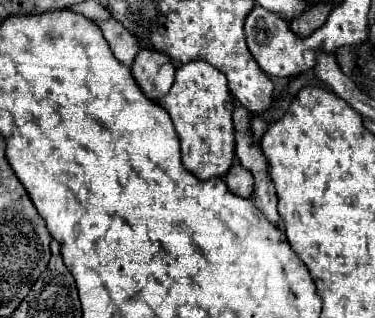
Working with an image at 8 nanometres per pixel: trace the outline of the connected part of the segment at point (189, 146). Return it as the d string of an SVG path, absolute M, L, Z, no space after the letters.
M191 61L177 69L171 91L159 101L171 115L181 141L183 167L197 179L225 177L235 159L235 133L231 119L231 97L225 75L205 61Z

